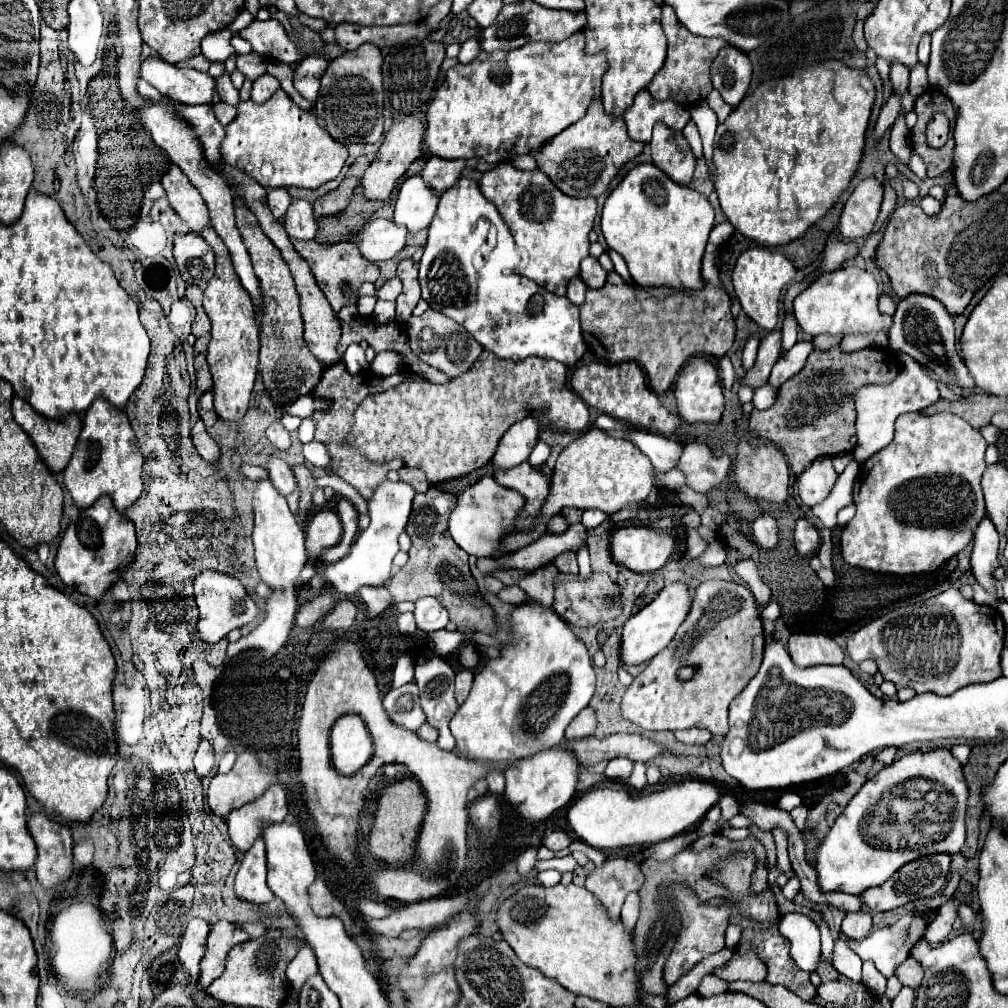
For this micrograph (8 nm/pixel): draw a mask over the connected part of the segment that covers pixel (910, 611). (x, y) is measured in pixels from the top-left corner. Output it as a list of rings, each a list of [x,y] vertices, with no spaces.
[[[948,589],[932,599],[894,609],[866,623],[862,629],[848,637],[848,653],[856,663],[864,659],[874,659],[884,679],[896,683],[898,689],[912,687],[916,693],[922,693],[922,689],[926,689],[936,695],[952,695],[966,685],[986,683],[1002,677],[1000,653],[1004,649],[1004,635],[1006,627],[998,609],[978,605],[970,599],[964,599],[958,589]]]

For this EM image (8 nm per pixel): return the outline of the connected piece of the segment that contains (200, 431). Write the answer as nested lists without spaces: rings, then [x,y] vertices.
[[[198,421],[198,423],[194,425],[194,429],[192,429],[192,441],[194,441],[194,447],[196,447],[196,451],[200,453],[200,457],[206,459],[210,465],[214,465],[214,463],[220,461],[220,447],[218,447],[218,443],[206,433],[202,421]]]

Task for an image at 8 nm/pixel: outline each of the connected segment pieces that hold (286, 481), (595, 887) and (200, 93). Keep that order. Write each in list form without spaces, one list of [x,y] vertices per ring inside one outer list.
[[[268,455],[266,457],[266,471],[268,471],[270,481],[274,483],[274,487],[282,495],[288,495],[288,493],[292,493],[296,489],[296,481],[294,481],[294,475],[292,475],[292,469],[282,459],[278,459],[276,455]]]
[[[618,857],[604,861],[592,873],[588,873],[586,889],[602,901],[612,917],[618,917],[626,895],[630,891],[638,891],[642,887],[642,881],[644,877],[638,863]]]
[[[154,55],[142,61],[140,77],[148,81],[152,87],[156,87],[162,95],[178,103],[212,105],[220,101],[216,95],[214,79],[208,73],[196,71],[196,69],[180,69]]]

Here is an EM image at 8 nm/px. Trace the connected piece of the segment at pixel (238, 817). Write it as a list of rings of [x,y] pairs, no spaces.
[[[274,783],[270,789],[266,789],[266,793],[260,799],[240,809],[234,809],[226,817],[232,845],[242,853],[248,851],[252,843],[262,835],[262,829],[270,823],[282,823],[286,813],[286,791],[280,783]]]

